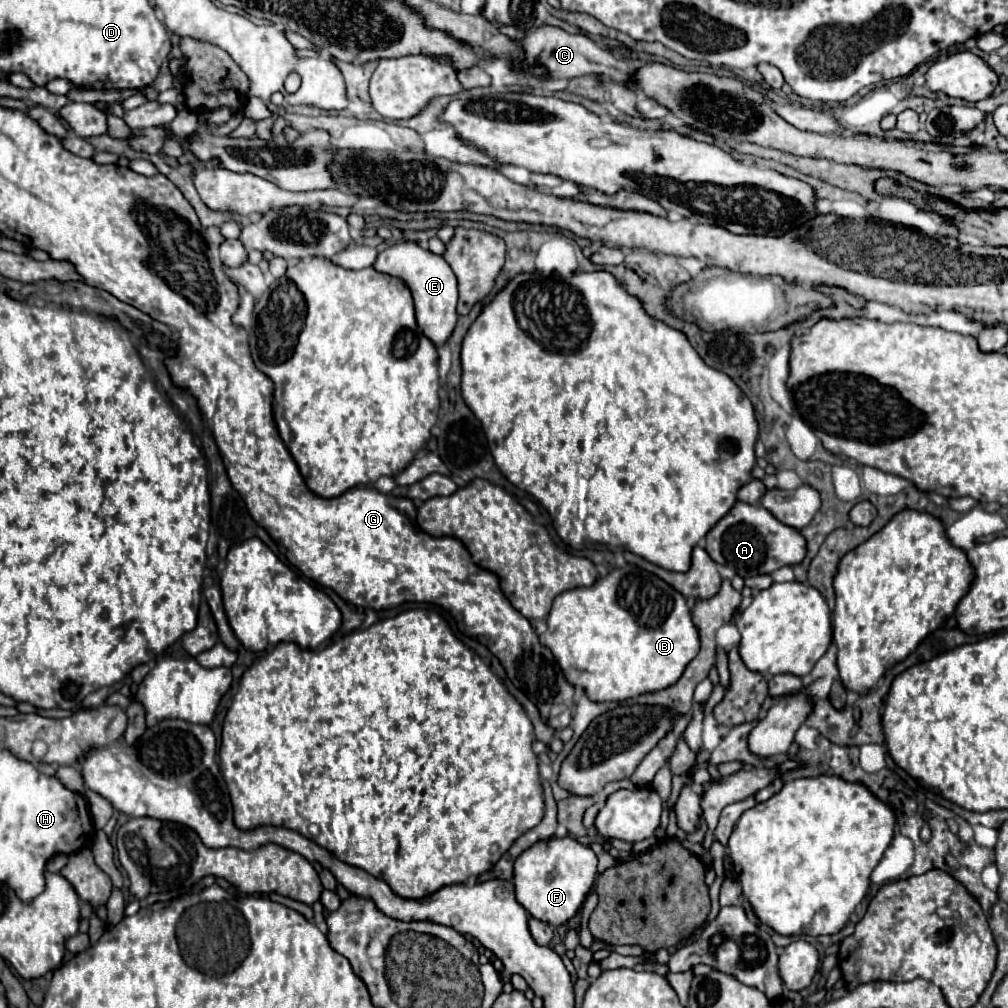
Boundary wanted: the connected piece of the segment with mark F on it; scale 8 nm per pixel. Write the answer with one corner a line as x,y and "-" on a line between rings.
564,836
564,838
550,838
550,840
540,840
536,844
532,844
530,848
526,848
514,862
514,886
516,886
516,898
518,902
528,910
528,914
532,914
534,918
548,922
552,926
564,924
568,922
584,904
588,892
592,890
594,878
596,878
596,864
598,858
592,852
592,848
588,844
580,844
576,838
572,836

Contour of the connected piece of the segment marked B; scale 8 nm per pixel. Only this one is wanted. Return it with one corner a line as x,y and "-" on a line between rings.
634,564
612,570
592,586
580,586
558,594
546,624
548,628
540,634
540,642
552,650
566,680
570,684
580,684
594,702
634,698
672,686
700,648
698,628
692,622
686,598
656,574

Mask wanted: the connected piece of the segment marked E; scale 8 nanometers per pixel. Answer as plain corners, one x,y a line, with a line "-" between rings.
404,240
404,242
398,242
398,244
378,252
374,268
382,274
390,274
390,276
404,280
404,284
410,288
412,298
414,298
418,328
436,346
442,346
450,338
450,334
456,326
456,320
458,320
458,314
456,314
458,288
456,288
456,276
450,270
450,264
442,256
432,254
430,250
424,250
416,242

